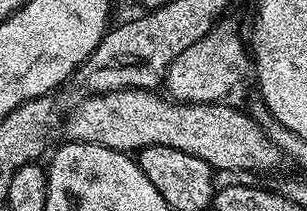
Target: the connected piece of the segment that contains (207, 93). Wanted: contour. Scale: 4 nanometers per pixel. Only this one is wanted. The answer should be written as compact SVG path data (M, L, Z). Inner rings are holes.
M228 17L221 18L194 45L182 49L168 67L163 86L177 103L219 103L244 79L244 70L250 67L250 55L246 43L240 40L234 24Z

